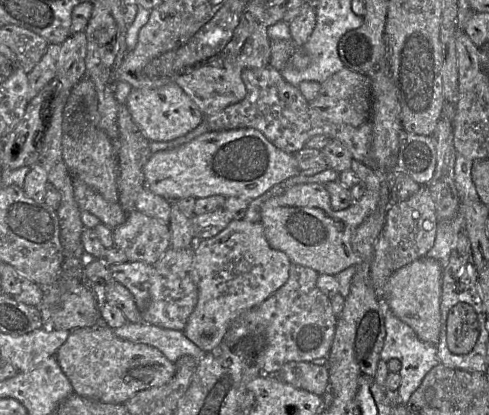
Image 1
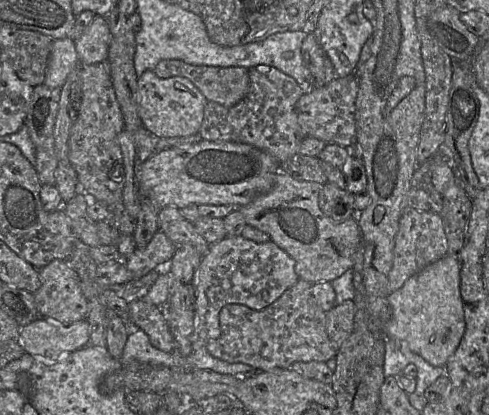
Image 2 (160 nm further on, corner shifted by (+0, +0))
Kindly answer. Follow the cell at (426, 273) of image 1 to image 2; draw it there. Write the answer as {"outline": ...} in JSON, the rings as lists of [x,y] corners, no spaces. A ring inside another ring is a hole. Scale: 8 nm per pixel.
{"outline":[[[446,255],[410,277],[404,285],[389,293],[391,317],[384,327],[386,338],[394,338],[420,355],[433,366],[444,367],[457,349],[465,332],[463,301],[460,293],[460,260],[458,256]]]}

